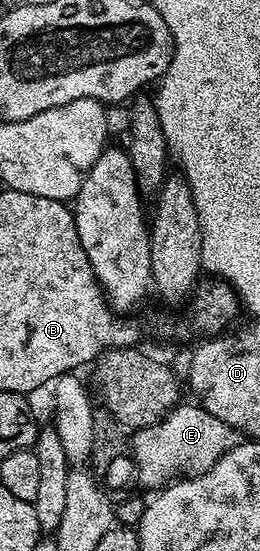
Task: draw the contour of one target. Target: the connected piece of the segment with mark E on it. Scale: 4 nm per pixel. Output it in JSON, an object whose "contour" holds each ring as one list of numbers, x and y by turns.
{"contour":[[193,402,192,404,182,403,172,409,161,422,155,425,138,427,132,434,134,436,131,444,131,459,123,456,111,462,109,479,111,478,111,484,115,488,123,488,129,485,135,478,139,485,157,490,173,482,180,474,185,474,192,470,203,473,225,451,235,447,243,440,243,436,239,433,239,430,233,429,231,425,225,424,223,420,219,420,217,416,213,416,212,413,209,413,202,406]]}

